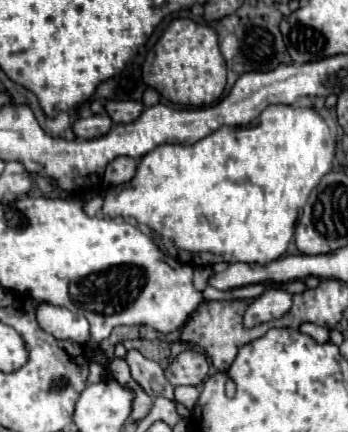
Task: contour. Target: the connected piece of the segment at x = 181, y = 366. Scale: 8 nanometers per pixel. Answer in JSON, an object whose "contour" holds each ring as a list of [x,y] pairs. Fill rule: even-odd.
{"contour":[[[182,351],[166,369],[166,379],[178,387],[178,385],[200,385],[208,377],[208,359],[204,353],[198,351]]]}

